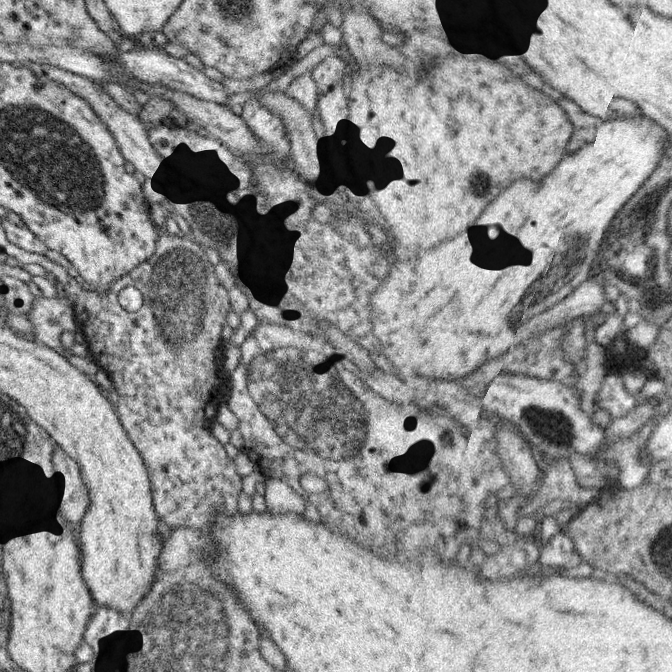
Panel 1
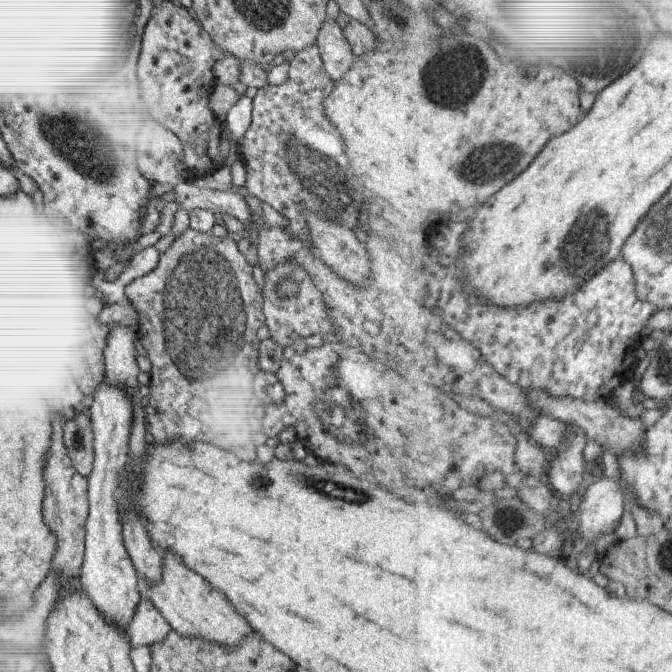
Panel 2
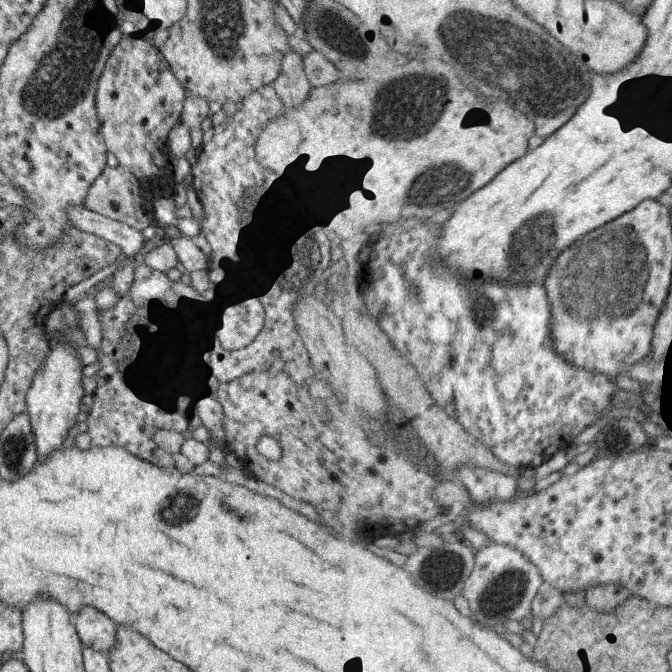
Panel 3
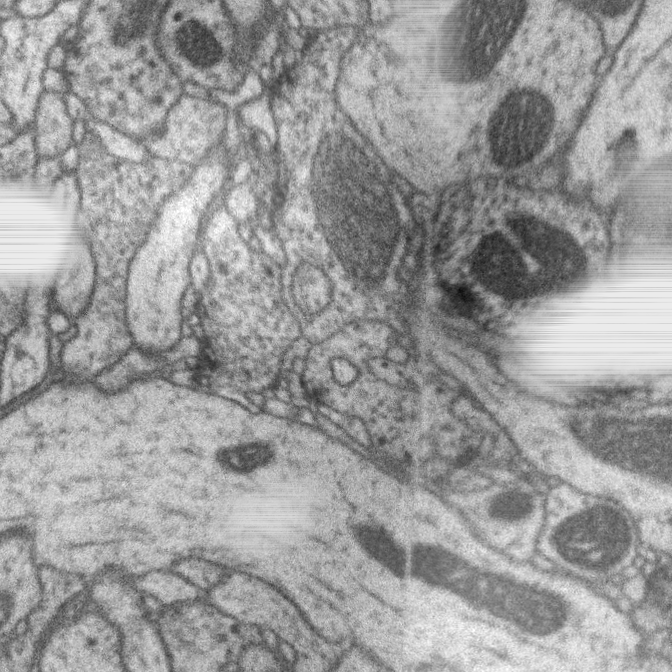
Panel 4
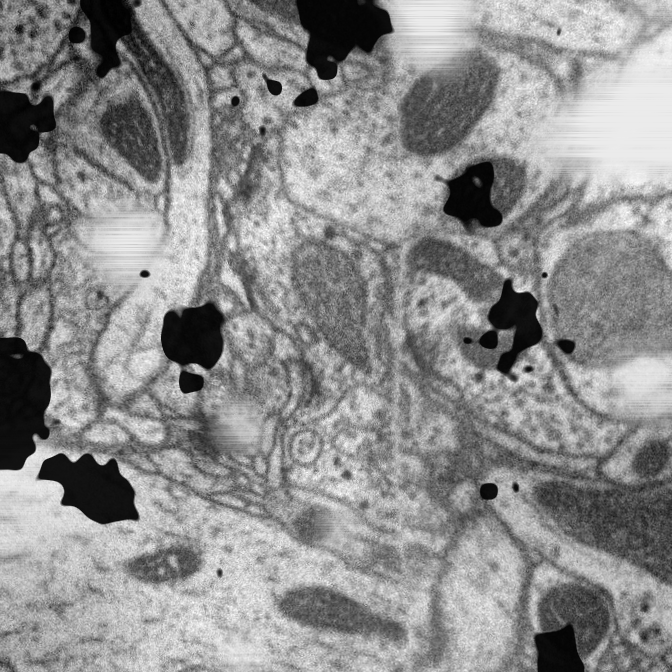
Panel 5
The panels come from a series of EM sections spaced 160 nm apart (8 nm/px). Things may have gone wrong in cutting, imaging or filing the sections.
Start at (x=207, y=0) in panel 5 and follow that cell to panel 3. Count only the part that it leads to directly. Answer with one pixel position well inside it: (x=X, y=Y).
(x=161, y=0)

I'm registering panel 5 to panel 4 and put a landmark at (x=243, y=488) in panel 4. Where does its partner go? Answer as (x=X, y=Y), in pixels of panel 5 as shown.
(x=198, y=584)

